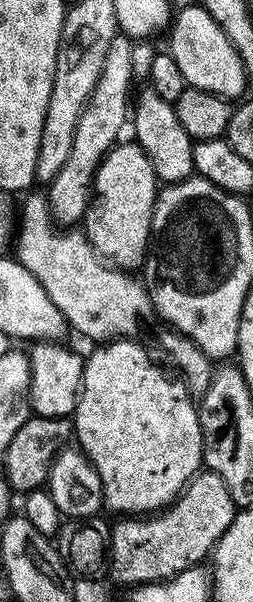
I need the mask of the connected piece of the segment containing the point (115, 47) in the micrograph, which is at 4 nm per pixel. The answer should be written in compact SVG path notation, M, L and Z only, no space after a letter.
M116 33L113 41L109 41L109 50L105 52L105 66L101 68L101 77L97 77L97 85L93 85L93 93L81 113L81 121L77 121L77 133L73 133L73 150L65 160L61 173L57 173L55 180L49 184L48 202L51 205L51 216L56 224L75 225L87 214L87 204L91 202L91 187L95 184L95 174L101 161L111 152L111 148L120 142L123 126L129 123L129 108L133 103L133 52L134 42L122 33Z

